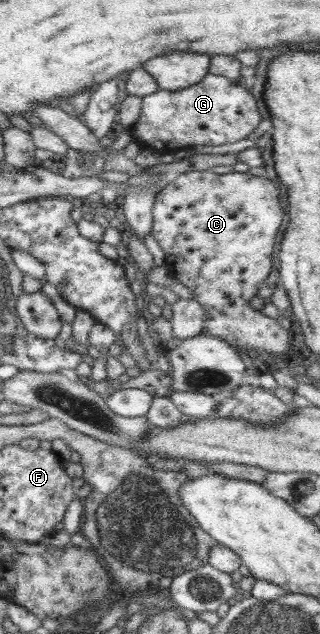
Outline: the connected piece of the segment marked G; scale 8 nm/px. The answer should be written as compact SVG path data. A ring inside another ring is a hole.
M208 73L200 82L184 90L158 89L142 99L140 118L131 129L135 140L140 141L151 151L159 152L168 159L171 154L192 146L220 146L249 138L249 134L260 124L261 116L251 90L232 82L229 78Z

